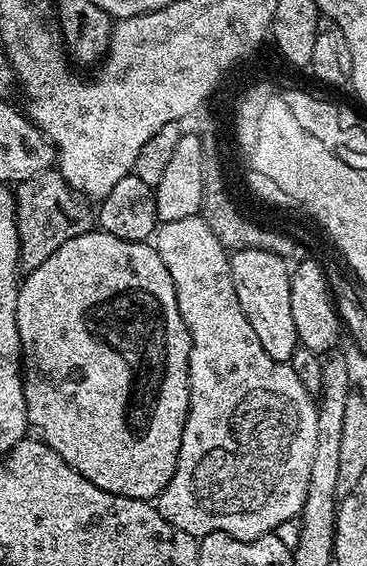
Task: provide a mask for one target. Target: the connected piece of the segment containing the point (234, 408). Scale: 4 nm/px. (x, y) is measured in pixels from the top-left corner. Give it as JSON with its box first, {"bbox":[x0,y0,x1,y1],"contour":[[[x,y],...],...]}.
{"bbox":[153,214,318,540],"contour":[[[199,214],[185,216],[185,220],[169,220],[160,222],[155,227],[153,235],[155,251],[165,260],[165,268],[169,268],[169,276],[173,276],[173,288],[177,296],[177,304],[183,312],[183,319],[187,325],[187,331],[191,337],[191,351],[189,352],[189,412],[183,425],[181,436],[181,452],[177,456],[177,468],[169,480],[169,484],[159,493],[157,509],[159,515],[173,528],[181,528],[181,532],[189,532],[194,538],[203,538],[213,532],[225,532],[237,540],[257,540],[261,536],[275,532],[279,525],[289,521],[290,518],[298,519],[305,504],[305,496],[309,492],[309,476],[312,473],[313,454],[317,447],[317,418],[318,405],[312,391],[297,380],[297,372],[286,362],[273,360],[265,348],[261,348],[261,340],[253,332],[249,320],[245,320],[245,312],[241,312],[241,300],[237,300],[237,288],[233,288],[233,276],[231,275],[231,259],[229,251],[213,236],[213,228]]]}

